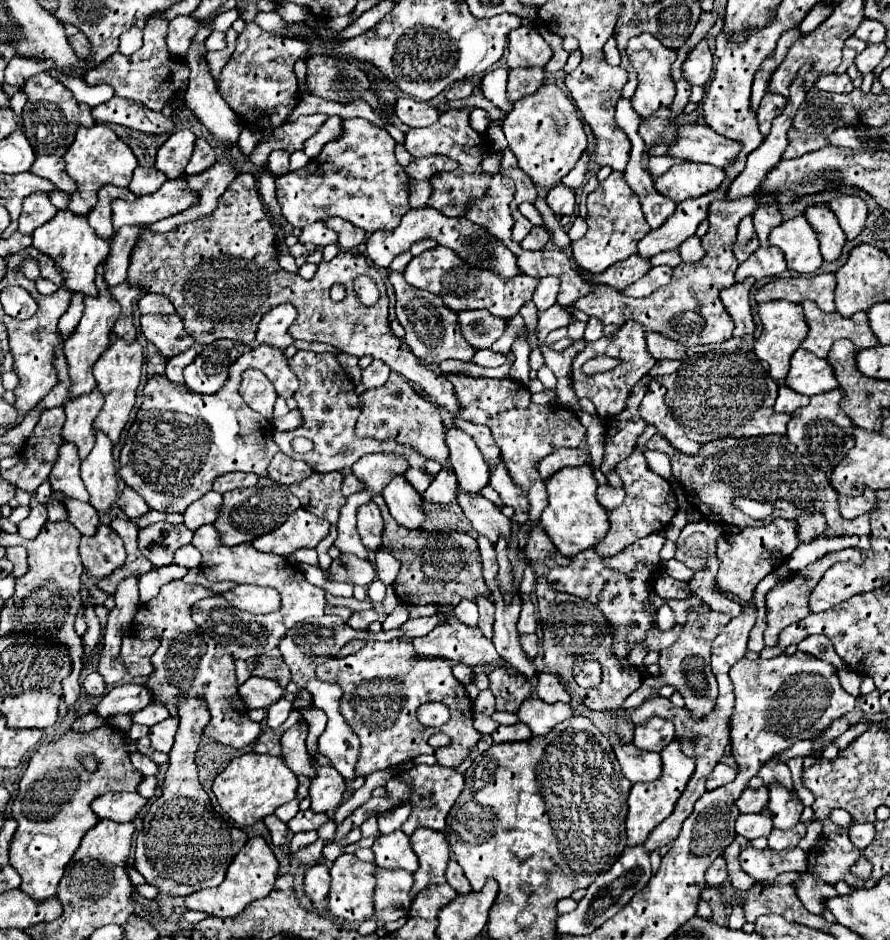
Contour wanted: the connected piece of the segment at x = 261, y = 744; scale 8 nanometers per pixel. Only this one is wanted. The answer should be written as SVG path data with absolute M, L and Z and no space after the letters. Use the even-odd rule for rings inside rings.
M291 713L291 717L281 725L281 727L277 727L277 729L265 729L259 737L257 737L257 741L253 743L253 751L255 753L265 753L265 755L281 755L281 747L279 747L279 737L281 737L281 733L283 731L287 731L295 721L297 721L299 717L295 715L295 713Z

